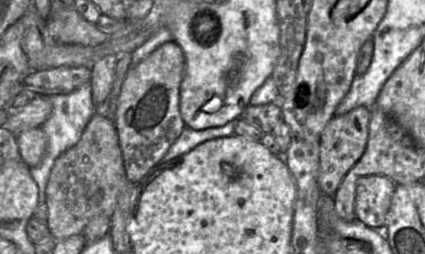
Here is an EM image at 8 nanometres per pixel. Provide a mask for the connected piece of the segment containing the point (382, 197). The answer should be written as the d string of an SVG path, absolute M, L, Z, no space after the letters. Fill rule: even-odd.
M371 174L361 177L356 185L355 215L372 228L385 227L386 214L396 184L389 177Z

